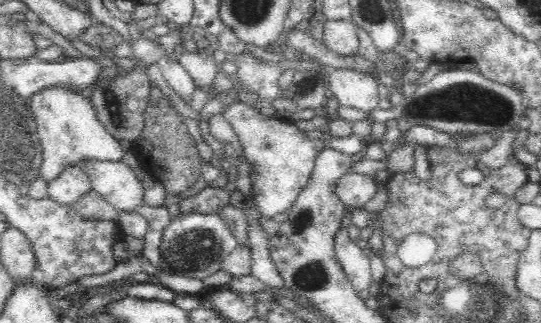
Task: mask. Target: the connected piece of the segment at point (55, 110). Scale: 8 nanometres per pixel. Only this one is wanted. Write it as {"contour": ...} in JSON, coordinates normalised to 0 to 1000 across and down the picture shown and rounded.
{"contour":[[[85,276],[54,307],[72,378],[72,421],[79,452],[76,551],[91,570],[115,542],[133,505],[155,492],[222,498],[231,474],[185,381],[166,307],[126,276]]]}

